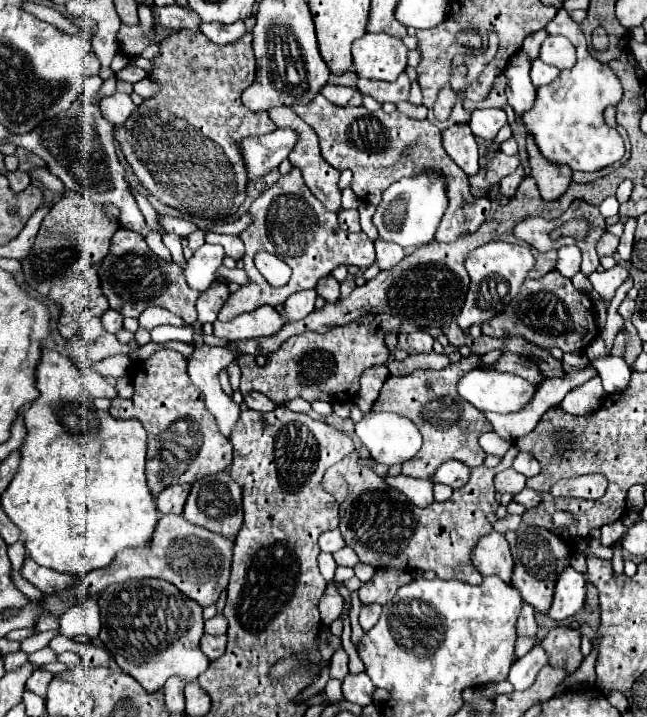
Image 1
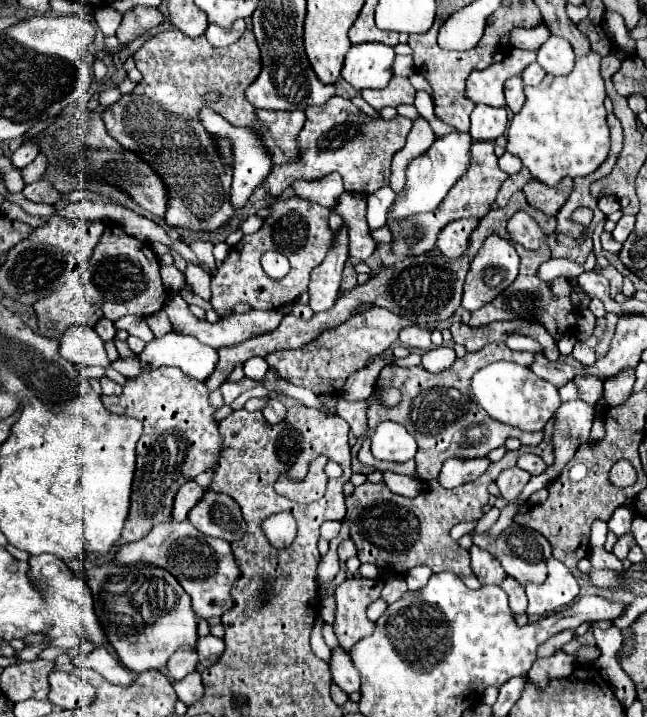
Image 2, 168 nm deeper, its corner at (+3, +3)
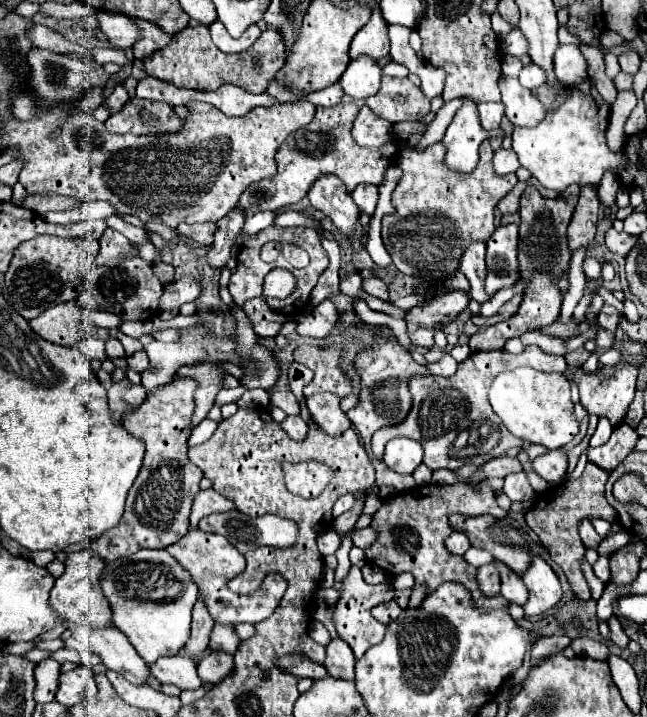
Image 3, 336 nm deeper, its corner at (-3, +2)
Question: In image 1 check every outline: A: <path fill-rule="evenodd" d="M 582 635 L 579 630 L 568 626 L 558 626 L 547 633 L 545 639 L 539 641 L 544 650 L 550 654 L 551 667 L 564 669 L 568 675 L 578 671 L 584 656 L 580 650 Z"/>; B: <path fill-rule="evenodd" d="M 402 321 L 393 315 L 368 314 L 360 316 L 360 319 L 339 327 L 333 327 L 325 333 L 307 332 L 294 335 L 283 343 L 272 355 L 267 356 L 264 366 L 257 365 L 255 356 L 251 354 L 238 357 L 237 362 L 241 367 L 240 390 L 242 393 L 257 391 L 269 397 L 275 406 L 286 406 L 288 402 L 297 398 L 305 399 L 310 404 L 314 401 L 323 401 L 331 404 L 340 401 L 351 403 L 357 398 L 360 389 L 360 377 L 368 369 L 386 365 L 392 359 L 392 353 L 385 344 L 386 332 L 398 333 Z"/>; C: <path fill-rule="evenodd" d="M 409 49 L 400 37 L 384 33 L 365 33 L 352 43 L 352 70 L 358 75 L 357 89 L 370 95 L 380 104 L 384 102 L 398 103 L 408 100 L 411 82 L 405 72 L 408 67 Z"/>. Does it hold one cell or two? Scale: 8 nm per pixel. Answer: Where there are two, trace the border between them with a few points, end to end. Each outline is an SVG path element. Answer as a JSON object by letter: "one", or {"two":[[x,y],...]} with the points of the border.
{"A":"one","B":"one","C":{"two":[[403,72],[390,81],[359,78]]}}

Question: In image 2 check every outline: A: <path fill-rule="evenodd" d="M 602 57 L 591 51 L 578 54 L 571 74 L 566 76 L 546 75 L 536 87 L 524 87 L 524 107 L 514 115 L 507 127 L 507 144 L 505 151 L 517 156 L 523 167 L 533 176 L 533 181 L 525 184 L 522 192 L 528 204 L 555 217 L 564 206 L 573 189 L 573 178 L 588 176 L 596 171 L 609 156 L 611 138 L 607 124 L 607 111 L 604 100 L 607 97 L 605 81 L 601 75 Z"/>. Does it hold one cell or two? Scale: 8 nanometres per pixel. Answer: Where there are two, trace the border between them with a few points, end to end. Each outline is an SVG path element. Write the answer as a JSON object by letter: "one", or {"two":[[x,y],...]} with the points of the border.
{"A":{"two":[[533,179],[537,179],[548,186],[553,186],[563,177],[568,176],[572,179]]}}

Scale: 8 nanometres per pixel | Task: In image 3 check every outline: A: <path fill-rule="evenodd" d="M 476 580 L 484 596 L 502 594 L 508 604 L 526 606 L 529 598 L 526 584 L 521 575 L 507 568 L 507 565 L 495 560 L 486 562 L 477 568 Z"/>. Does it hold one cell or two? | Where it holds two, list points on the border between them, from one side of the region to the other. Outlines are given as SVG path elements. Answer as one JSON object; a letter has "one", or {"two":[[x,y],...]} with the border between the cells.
{"A":{"two":[[498,562],[497,569],[501,593]]}}

